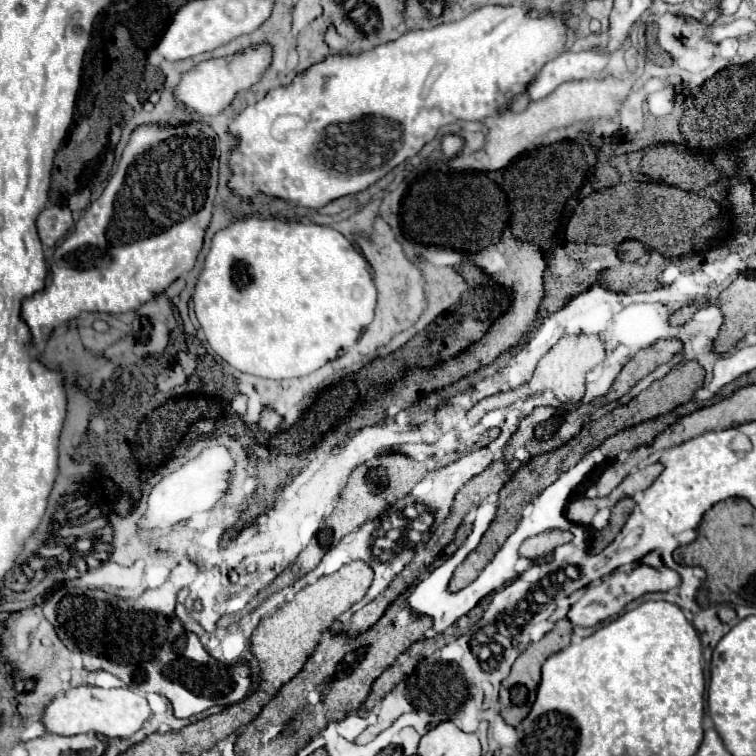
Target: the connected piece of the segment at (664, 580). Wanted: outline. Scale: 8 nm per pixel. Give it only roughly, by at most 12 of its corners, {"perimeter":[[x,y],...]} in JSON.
{"perimeter":[[669,567],[615,571],[569,609],[577,627],[623,611],[627,603],[679,587]]}

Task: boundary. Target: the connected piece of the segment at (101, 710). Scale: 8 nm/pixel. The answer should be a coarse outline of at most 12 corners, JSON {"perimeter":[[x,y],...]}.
{"perimeter":[[83,685],[47,705],[49,733],[133,735],[147,699],[123,687]]}

